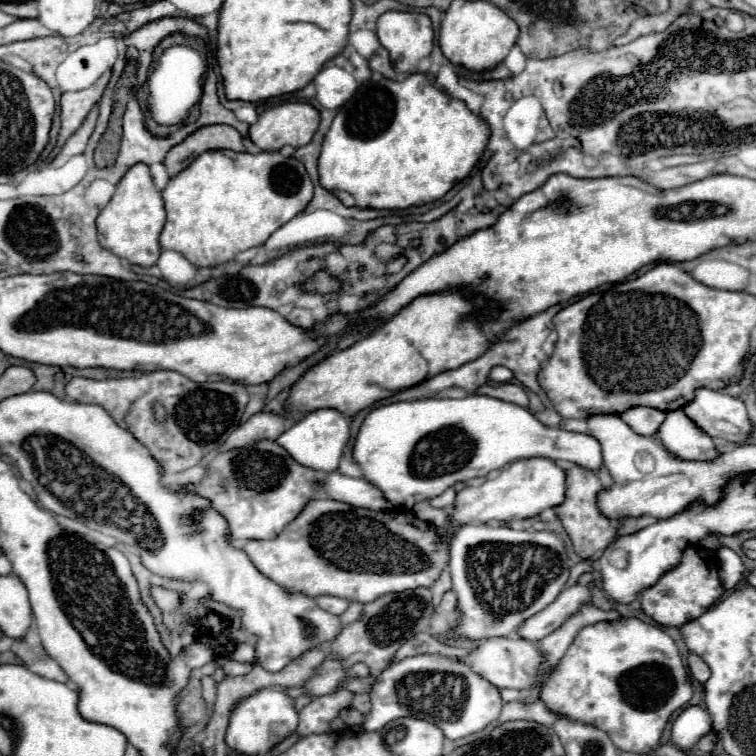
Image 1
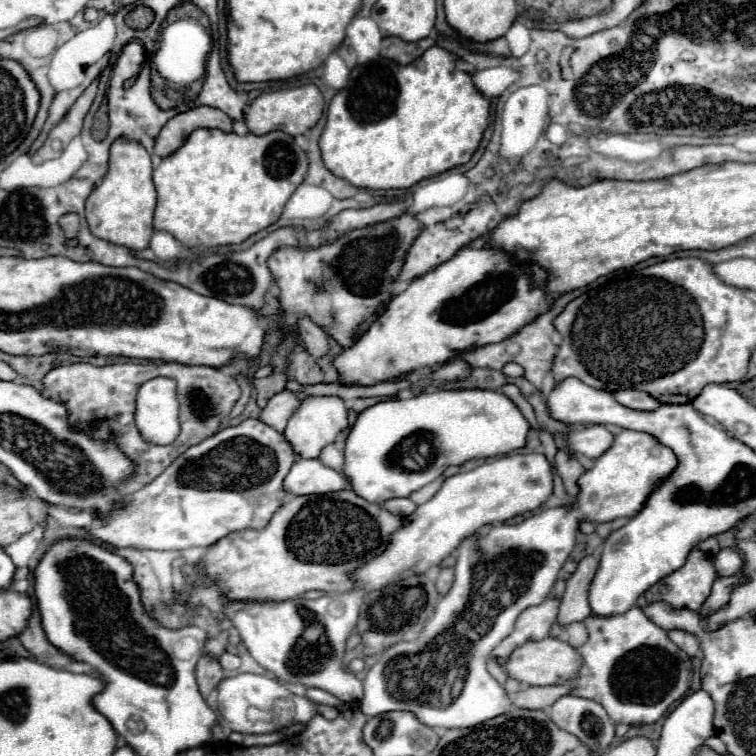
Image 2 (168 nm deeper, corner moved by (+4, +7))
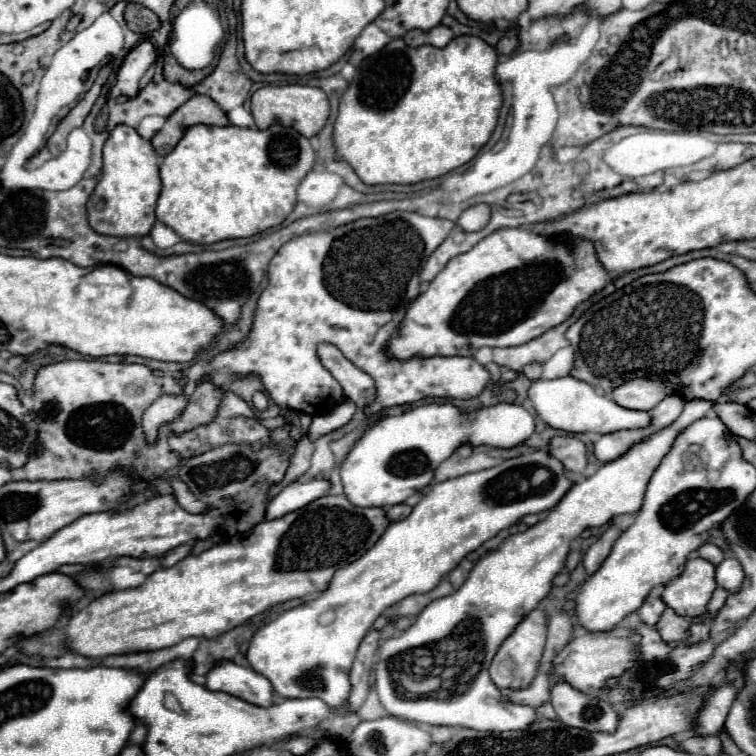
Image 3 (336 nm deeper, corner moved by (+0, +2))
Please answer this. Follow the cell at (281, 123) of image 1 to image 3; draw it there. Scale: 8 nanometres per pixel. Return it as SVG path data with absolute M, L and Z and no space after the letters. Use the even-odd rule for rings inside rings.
M300 84L264 86L256 90L252 96L252 116L260 130L270 128L274 122L282 122L284 126L298 130L304 138L312 138L322 130L322 126L328 120L328 114L330 114L330 104L326 94L320 88L312 86L300 86Z

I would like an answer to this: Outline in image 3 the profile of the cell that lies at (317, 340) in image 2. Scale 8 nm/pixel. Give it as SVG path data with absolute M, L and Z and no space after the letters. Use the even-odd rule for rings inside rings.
M322 342L318 344L316 352L322 366L330 370L330 374L342 386L346 398L350 398L356 406L368 406L370 402L374 402L376 398L374 380L366 372L358 370L348 358L344 358L344 354L334 344Z

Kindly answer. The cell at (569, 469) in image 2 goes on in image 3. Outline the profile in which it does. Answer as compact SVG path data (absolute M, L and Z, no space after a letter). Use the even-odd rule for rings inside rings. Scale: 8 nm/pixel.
M562 436L562 438L552 438L550 440L550 454L558 458L566 470L582 474L588 460L586 460L586 446L578 438L572 436Z

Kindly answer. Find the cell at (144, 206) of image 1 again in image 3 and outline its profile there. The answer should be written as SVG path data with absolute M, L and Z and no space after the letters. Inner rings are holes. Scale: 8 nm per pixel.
M116 126L104 144L104 170L88 200L88 222L104 236L142 238L156 224L156 202L160 196L158 156L148 140L130 126Z

